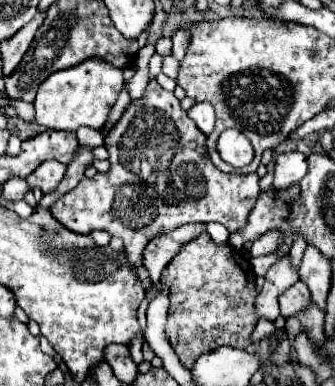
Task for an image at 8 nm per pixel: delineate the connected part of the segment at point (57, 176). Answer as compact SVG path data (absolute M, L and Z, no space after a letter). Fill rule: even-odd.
M47 160L47 162L39 164L39 166L35 168L35 172L31 172L31 174L27 176L27 184L29 184L29 188L35 188L35 186L37 186L37 188L41 188L43 192L51 192L51 190L55 190L57 184L63 180L65 170L67 170L65 164L59 164L59 162L55 162L55 160Z

